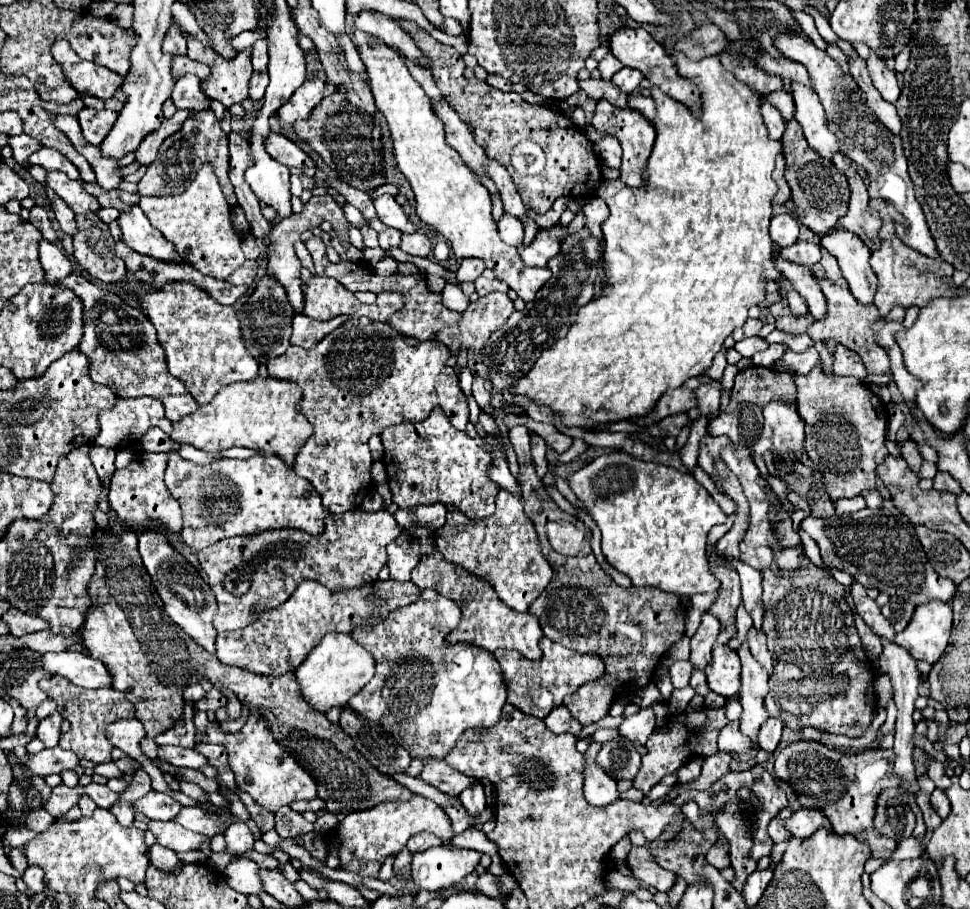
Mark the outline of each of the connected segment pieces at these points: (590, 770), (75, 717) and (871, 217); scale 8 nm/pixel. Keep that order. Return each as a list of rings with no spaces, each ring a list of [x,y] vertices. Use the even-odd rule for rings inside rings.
[[[590,741],[588,751],[584,753],[584,795],[596,807],[604,807],[618,799],[614,777],[610,777],[596,761],[600,747],[602,743]]]
[[[58,675],[42,681],[40,687],[48,693],[50,699],[54,699],[58,703],[58,713],[62,713],[62,717],[68,719],[72,725],[70,731],[66,731],[60,737],[58,745],[62,749],[74,751],[78,755],[78,759],[90,759],[96,765],[112,761],[110,759],[112,745],[104,735],[106,725],[110,725],[118,719],[134,717],[134,705],[130,705],[130,701],[126,701],[126,697],[116,689],[82,689]]]
[[[839,152],[834,155],[833,163],[836,168],[846,176],[850,189],[852,189],[852,199],[846,217],[840,219],[840,227],[852,231],[858,235],[870,250],[879,249],[882,245],[878,239],[878,229],[880,229],[880,219],[876,213],[868,213],[868,191],[866,191],[866,181],[851,167],[851,160]]]

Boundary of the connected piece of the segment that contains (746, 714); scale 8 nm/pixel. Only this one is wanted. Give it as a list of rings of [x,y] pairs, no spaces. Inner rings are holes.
[[[746,643],[738,649],[738,657],[742,661],[740,703],[744,707],[740,717],[740,731],[748,735],[754,741],[754,745],[758,745],[758,731],[762,723],[770,717],[764,707],[764,697],[768,693],[768,673],[750,655],[750,649]]]

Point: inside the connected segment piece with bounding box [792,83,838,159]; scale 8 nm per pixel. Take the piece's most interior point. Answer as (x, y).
(809, 113)

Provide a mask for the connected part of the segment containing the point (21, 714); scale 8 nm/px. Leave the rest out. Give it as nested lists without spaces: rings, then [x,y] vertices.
[[[4,695],[2,698],[10,703],[14,711],[14,723],[12,723],[10,735],[22,735],[26,731],[26,725],[28,725],[26,709],[22,709],[22,705],[18,705],[18,701],[14,701],[14,698],[8,695]]]

